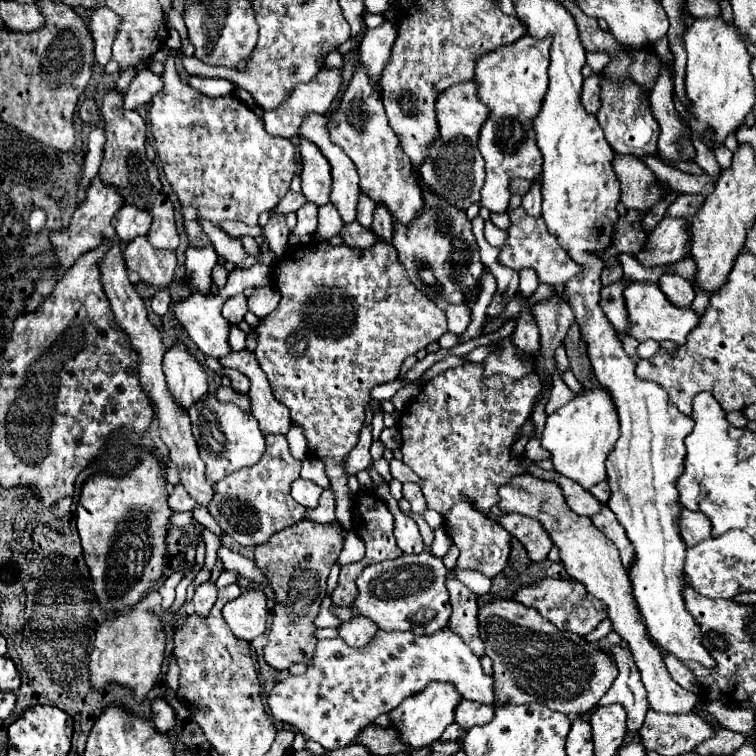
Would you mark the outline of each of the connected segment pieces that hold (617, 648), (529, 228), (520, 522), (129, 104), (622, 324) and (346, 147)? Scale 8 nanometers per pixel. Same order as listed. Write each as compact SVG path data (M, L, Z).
M612 644L608 652L614 656L620 674L614 680L614 686L608 690L604 698L601 698L596 708L612 704L613 701L622 704L627 713L627 730L632 734L638 734L648 712L648 698L646 698L646 688L640 680L640 670L636 668L632 660L632 652L628 648L620 644Z
M524 208L508 210L508 216L512 220L512 226L508 228L508 238L506 238L504 248L500 250L500 262L514 270L534 268L538 272L540 282L548 282L556 290L562 290L564 284L580 272L580 266L576 266L576 262L570 260L570 256L560 248L560 244L556 244L556 238L552 234L548 234L542 218L528 216L524 212Z
M506 514L498 520L514 538L518 538L524 544L530 560L534 560L534 562L546 560L546 556L554 544L542 524L538 524L534 518L522 516L522 514Z
M144 68L138 72L138 76L132 80L130 88L124 96L124 108L136 110L140 104L148 104L152 96L156 96L164 88L162 76L152 72L150 68Z
M622 278L610 286L604 286L602 300L600 300L600 306L606 314L606 318L622 334L628 334L628 328L630 328L626 304L624 304L624 288L628 288L628 284L630 284L630 280Z
M362 66L356 68L356 74L346 88L340 106L332 112L332 120L328 120L328 130L332 142L338 144L356 164L362 192L372 196L374 202L384 202L392 212L392 218L396 218L398 222L410 222L424 204L422 188L418 188L418 182L410 170L410 160L406 154L402 154L400 142L388 126L382 96L372 88Z

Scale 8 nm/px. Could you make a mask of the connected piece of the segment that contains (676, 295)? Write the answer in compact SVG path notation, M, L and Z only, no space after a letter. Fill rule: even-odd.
M664 272L660 278L660 288L668 296L668 300L674 300L676 306L690 306L694 300L694 288L692 282L682 278L676 272Z

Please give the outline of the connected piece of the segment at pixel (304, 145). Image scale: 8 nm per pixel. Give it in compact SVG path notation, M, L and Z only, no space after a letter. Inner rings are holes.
M300 140L300 156L302 156L302 192L308 202L316 206L324 206L330 202L332 192L332 176L330 164L322 156L322 152L306 140Z

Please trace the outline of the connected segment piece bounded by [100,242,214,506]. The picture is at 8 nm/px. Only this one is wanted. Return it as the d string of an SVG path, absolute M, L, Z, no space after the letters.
M114 242L112 250L104 258L104 262L100 264L100 278L102 278L102 284L104 284L104 292L106 292L108 300L110 300L110 308L114 312L114 316L116 316L116 322L128 334L130 344L132 344L132 348L138 354L138 376L140 376L140 384L142 384L146 396L150 398L150 402L154 406L154 412L158 416L160 436L162 436L162 442L170 450L170 460L178 466L182 484L188 490L188 494L200 506L208 506L208 502L214 496L214 488L204 478L204 462L200 458L198 444L196 444L196 440L192 436L190 416L188 416L188 412L184 408L178 408L176 400L172 398L172 394L168 390L168 384L166 384L166 378L164 378L164 372L162 372L162 356L164 356L166 348L162 344L158 328L148 320L148 312L146 312L144 300L136 294L132 282L128 280L128 270L126 270L124 256L122 256L122 250L120 250L118 242Z

